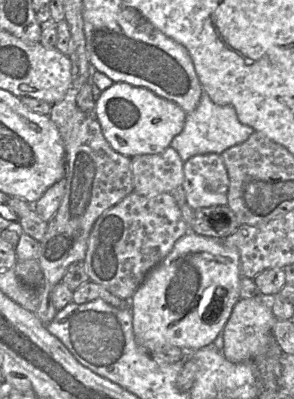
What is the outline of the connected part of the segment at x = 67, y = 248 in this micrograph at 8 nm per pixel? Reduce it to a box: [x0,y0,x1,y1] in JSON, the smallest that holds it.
[35,109,134,326]

